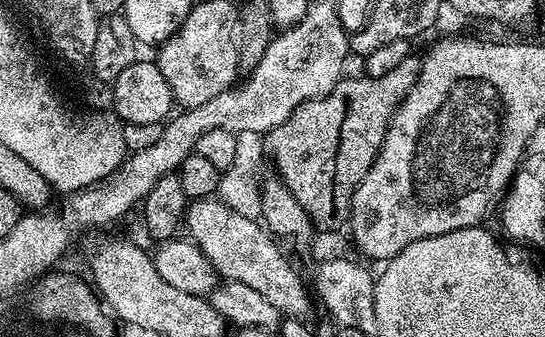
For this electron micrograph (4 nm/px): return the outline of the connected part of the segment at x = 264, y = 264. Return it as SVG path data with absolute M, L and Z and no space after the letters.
M214 197L195 200L185 211L185 230L188 230L190 241L198 246L213 264L220 279L237 284L246 284L261 292L273 308L277 308L283 318L308 317L311 310L311 298L303 287L297 271L291 262L279 251L280 243L258 221L246 219L240 213Z

